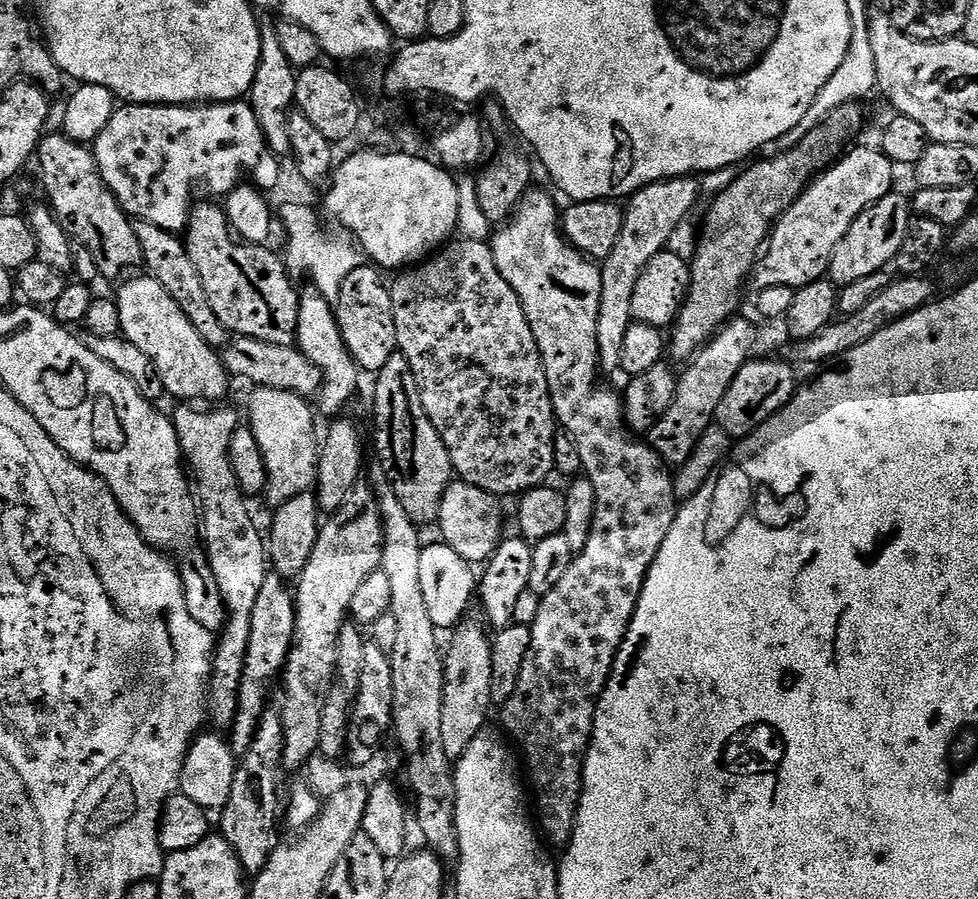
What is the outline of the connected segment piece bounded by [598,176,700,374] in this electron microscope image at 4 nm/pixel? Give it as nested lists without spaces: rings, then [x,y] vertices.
[[[676,176],[673,180],[659,180],[638,189],[627,197],[624,208],[622,231],[614,250],[600,264],[602,294],[598,306],[598,354],[599,371],[620,372],[622,345],[626,330],[634,322],[630,306],[634,299],[634,285],[642,274],[642,266],[654,258],[654,254],[669,247],[668,239],[676,232],[676,227],[692,212],[692,207],[700,200],[699,183],[692,176]]]

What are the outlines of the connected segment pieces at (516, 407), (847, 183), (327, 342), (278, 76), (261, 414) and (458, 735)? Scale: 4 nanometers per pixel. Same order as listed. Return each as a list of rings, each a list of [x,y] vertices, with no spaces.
[[[456,238],[443,245],[427,260],[401,271],[397,276],[400,277],[390,284],[396,346],[399,355],[404,356],[406,362],[410,362],[410,370],[414,370],[414,382],[418,382],[418,390],[422,394],[422,406],[430,422],[434,422],[434,430],[438,430],[450,454],[453,473],[470,486],[478,486],[478,490],[486,490],[491,496],[497,498],[505,498],[504,496],[516,498],[530,491],[531,488],[541,487],[556,464],[556,444],[552,441],[552,435],[558,432],[558,424],[552,415],[550,386],[546,382],[546,370],[542,366],[538,342],[534,342],[534,334],[530,330],[530,322],[526,322],[526,314],[522,310],[522,302],[518,294],[514,294],[510,282],[506,282],[506,278],[498,274],[498,266],[494,262],[491,247],[482,241]]]
[[[849,147],[835,162],[828,165],[823,172],[813,179],[812,183],[800,193],[799,198],[782,213],[772,225],[768,239],[762,249],[762,255],[757,259],[750,277],[753,289],[769,288],[770,286],[786,286],[801,288],[815,280],[823,280],[828,275],[828,263],[832,261],[834,250],[842,238],[846,238],[846,230],[854,226],[854,222],[872,204],[886,198],[893,191],[892,171],[894,165],[879,147],[852,148]]]
[[[308,286],[308,289],[300,292],[295,347],[300,349],[306,359],[314,362],[314,366],[318,366],[321,379],[318,401],[320,400],[321,410],[328,418],[339,417],[343,413],[340,411],[355,398],[362,373],[348,353],[348,347],[336,321],[333,301],[327,300],[315,286]]]
[[[264,14],[259,17],[260,61],[258,70],[254,74],[250,103],[258,118],[258,126],[262,126],[262,134],[266,134],[266,142],[270,146],[270,150],[277,158],[284,158],[292,151],[288,118],[290,109],[296,102],[297,69],[293,68],[290,58],[286,58],[282,46],[278,43],[276,26],[277,21],[271,15]]]
[[[257,387],[248,404],[246,420],[266,462],[268,486],[266,500],[272,506],[294,498],[294,494],[309,491],[316,483],[316,462],[318,459],[318,432],[312,408],[307,399],[293,392],[277,388]]]
[[[465,618],[456,625],[451,633],[452,645],[448,652],[443,653],[444,658],[444,705],[442,706],[442,750],[446,750],[446,758],[453,762],[470,746],[470,742],[489,723],[488,708],[492,703],[492,679],[494,678],[494,662],[492,661],[492,641],[485,621]]]

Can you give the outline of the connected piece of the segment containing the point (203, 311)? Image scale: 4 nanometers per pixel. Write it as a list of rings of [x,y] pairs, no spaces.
[[[133,219],[132,225],[134,234],[138,234],[138,243],[142,246],[143,267],[147,275],[153,276],[158,286],[162,286],[162,290],[166,290],[166,294],[178,302],[178,310],[190,318],[194,330],[206,338],[211,348],[223,349],[230,339],[229,330],[222,326],[222,322],[218,322],[218,314],[214,314],[210,298],[206,298],[206,289],[202,286],[202,278],[198,278],[198,269],[194,267],[194,262],[190,262],[187,243],[177,233],[162,230],[162,226],[154,226],[154,222]]]

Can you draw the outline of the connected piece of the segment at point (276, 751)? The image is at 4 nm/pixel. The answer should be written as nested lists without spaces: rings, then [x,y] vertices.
[[[266,710],[260,716],[260,721],[254,734],[254,742],[250,742],[250,750],[239,757],[234,786],[230,790],[230,798],[219,813],[219,835],[230,842],[238,862],[245,873],[261,872],[270,862],[272,851],[275,850],[276,837],[276,779],[282,773],[284,762],[284,727],[279,711]]]

